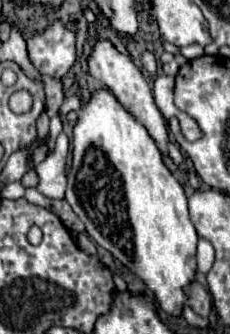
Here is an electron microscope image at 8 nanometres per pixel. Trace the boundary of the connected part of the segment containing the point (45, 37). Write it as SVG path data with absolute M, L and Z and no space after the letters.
M54 21L44 33L28 39L28 53L42 73L62 79L76 59L74 33L60 21Z

